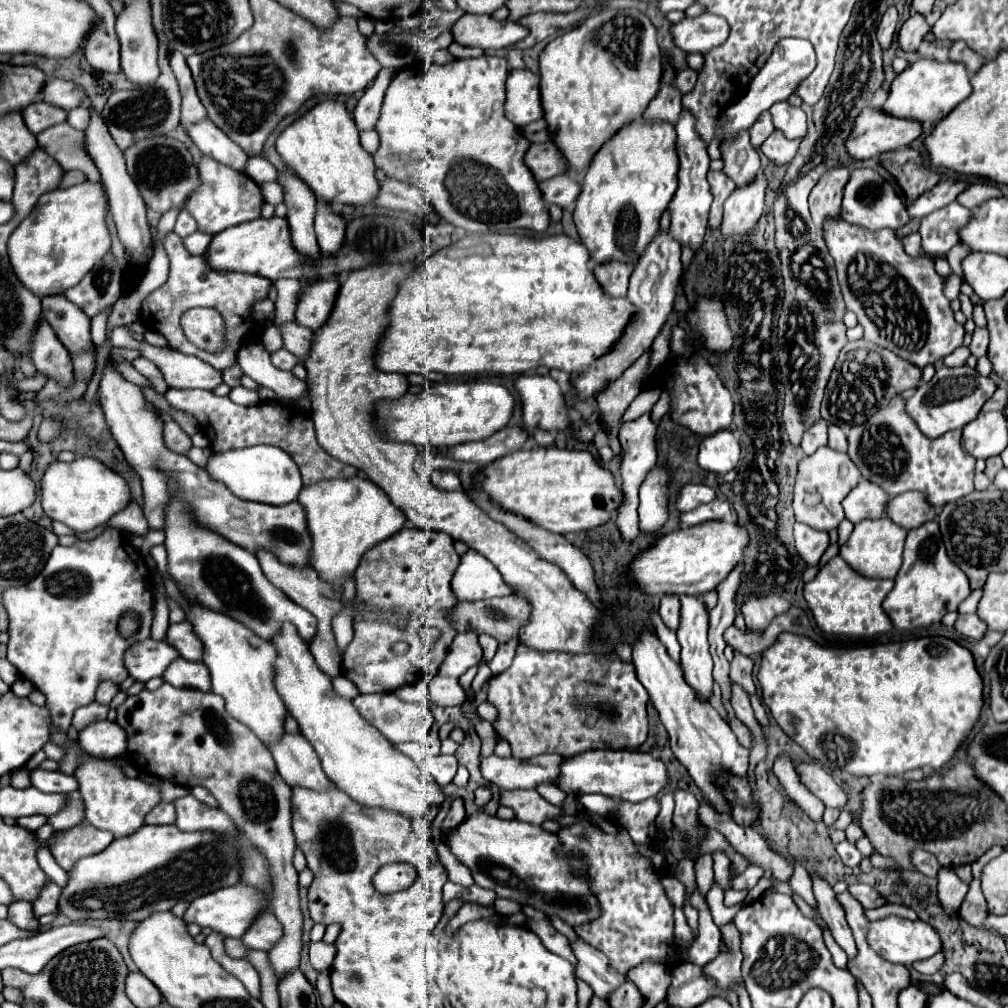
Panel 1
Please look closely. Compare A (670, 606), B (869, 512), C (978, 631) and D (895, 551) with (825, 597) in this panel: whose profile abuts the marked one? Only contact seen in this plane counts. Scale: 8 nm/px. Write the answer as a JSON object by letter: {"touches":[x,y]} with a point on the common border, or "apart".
{"A":"apart","B":"apart","C":"apart","D":{"touches":[859,573]}}

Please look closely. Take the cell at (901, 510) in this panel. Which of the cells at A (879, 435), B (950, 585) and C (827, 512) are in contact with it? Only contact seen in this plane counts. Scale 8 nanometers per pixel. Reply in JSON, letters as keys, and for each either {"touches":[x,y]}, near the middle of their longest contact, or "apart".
{"A":{"touches":[919,492]},"B":{"touches":[921,524]},"C":"apart"}

